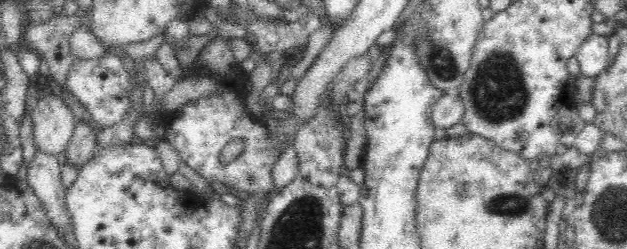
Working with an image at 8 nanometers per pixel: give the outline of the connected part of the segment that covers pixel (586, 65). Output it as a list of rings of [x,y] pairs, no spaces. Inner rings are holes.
[[[590,34],[576,50],[581,75],[593,78],[609,65],[609,37]]]

